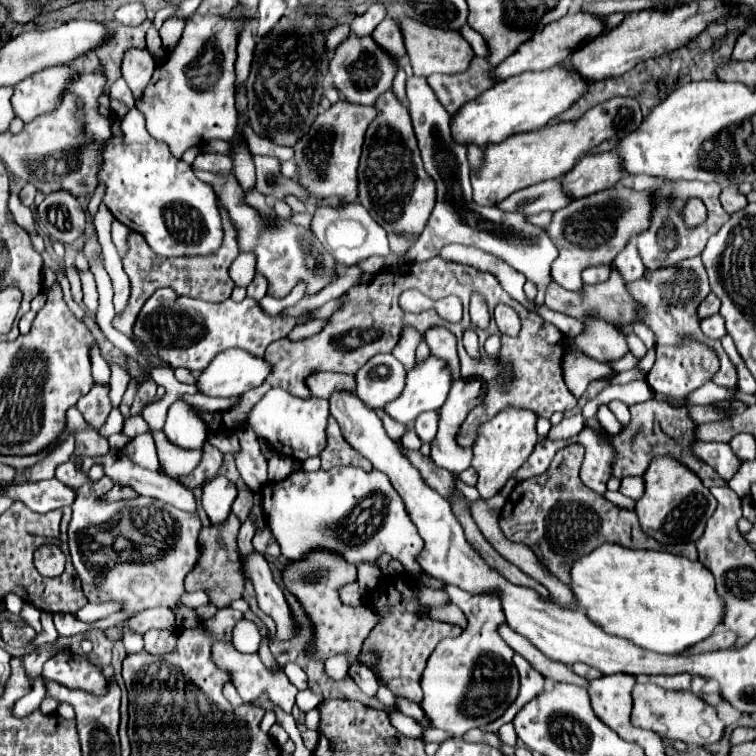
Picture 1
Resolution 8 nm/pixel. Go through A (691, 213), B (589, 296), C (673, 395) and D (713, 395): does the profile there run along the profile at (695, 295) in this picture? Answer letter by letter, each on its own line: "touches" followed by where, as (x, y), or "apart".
A: apart
B: touches (631, 297)
C: touches (704, 345)
D: touches (723, 386)

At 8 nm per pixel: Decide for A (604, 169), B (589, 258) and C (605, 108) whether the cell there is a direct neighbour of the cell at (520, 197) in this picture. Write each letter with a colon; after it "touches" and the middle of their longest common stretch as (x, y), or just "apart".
A: touches (564, 190)
B: touches (563, 207)
C: touches (527, 186)

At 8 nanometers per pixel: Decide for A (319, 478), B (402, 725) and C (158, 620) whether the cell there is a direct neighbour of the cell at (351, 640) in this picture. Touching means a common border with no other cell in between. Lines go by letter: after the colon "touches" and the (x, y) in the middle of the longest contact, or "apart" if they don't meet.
A: touches (328, 551)
B: apart
C: apart

